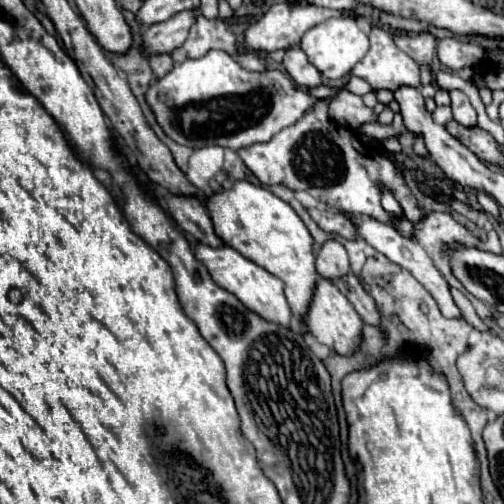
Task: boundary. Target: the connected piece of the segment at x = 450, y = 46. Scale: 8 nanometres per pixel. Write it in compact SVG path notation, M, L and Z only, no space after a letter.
M444 38L438 42L438 58L444 66L452 70L460 70L464 66L474 66L482 60L484 48L470 40Z

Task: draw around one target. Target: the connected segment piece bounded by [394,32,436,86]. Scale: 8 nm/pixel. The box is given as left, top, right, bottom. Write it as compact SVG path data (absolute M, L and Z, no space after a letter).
M394 32L394 44L410 54L418 64L420 64L420 80L422 86L430 84L430 64L434 56L434 46L436 40L432 34L422 32L422 34L410 34L410 32Z

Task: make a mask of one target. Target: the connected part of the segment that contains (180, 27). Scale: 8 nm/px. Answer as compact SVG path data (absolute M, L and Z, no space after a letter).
M194 10L178 12L166 22L158 22L148 26L142 32L142 42L148 54L170 54L180 48L188 36L190 26L194 24Z

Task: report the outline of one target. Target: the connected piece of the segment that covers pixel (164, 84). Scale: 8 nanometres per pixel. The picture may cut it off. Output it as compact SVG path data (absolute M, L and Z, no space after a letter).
M210 50L202 58L176 64L148 88L146 102L164 134L174 142L190 148L216 144L232 150L268 142L276 132L296 124L308 108L318 104L316 98L296 88L280 70L246 72L224 50Z

